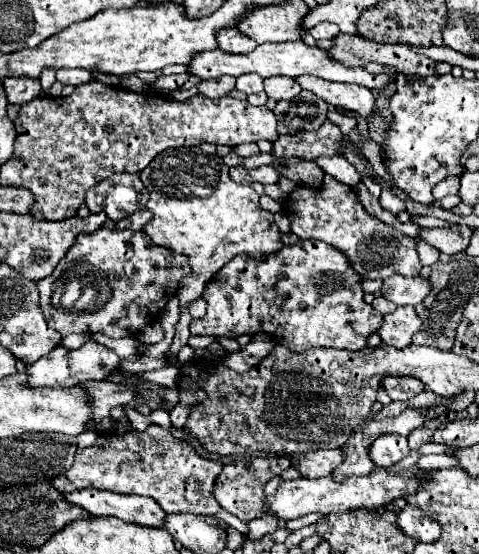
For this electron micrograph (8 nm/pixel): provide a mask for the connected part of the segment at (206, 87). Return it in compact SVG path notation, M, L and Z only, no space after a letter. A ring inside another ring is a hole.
M221 76L213 80L203 80L199 84L199 94L207 98L223 98L235 88L235 78L233 76Z

